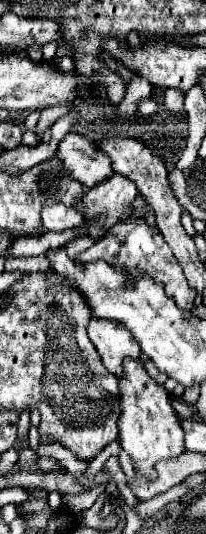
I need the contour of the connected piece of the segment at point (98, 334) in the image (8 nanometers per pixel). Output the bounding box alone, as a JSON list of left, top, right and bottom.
[88,319,142,377]

